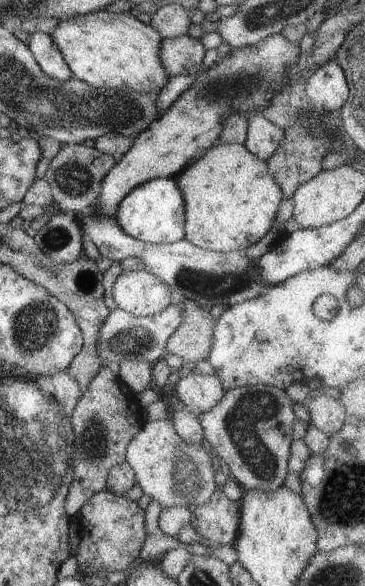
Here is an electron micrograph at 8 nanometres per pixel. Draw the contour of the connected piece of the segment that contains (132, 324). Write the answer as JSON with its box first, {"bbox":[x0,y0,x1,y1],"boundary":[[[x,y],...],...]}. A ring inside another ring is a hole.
{"bbox":[96,299,182,366],"boundary":[[[175,299],[168,309],[162,310],[159,314],[136,317],[124,310],[116,308],[110,311],[102,328],[100,328],[100,338],[96,344],[96,354],[100,354],[100,358],[105,363],[114,361],[122,363],[123,361],[147,361],[151,366],[158,360],[166,356],[166,344],[168,338],[176,332],[176,328],[182,324],[182,306]]]}

